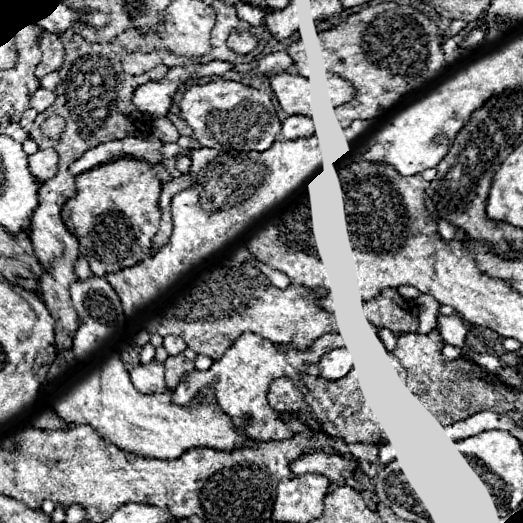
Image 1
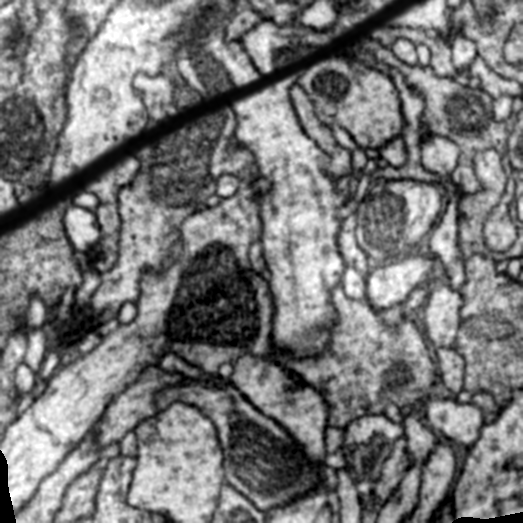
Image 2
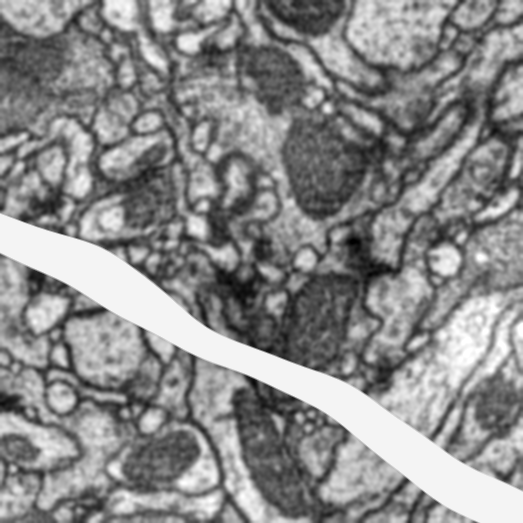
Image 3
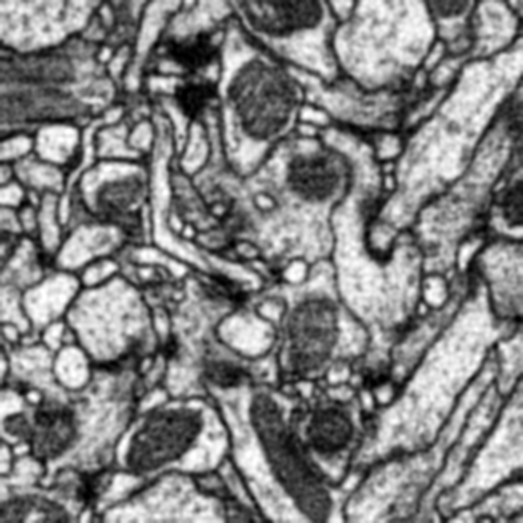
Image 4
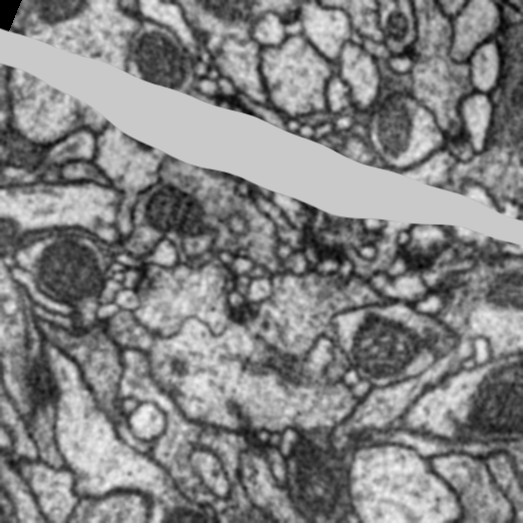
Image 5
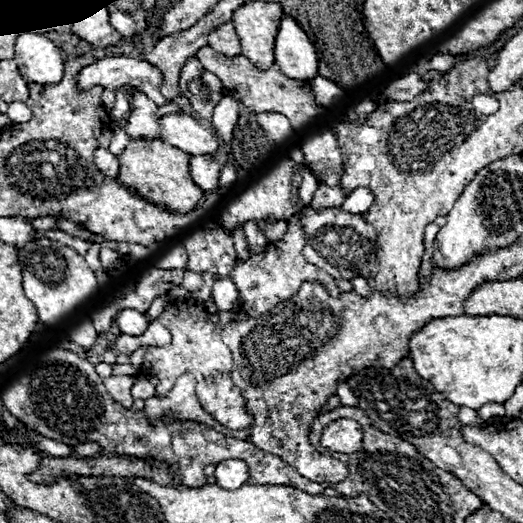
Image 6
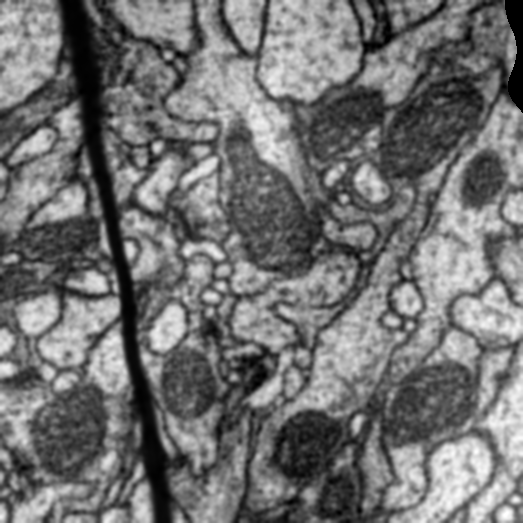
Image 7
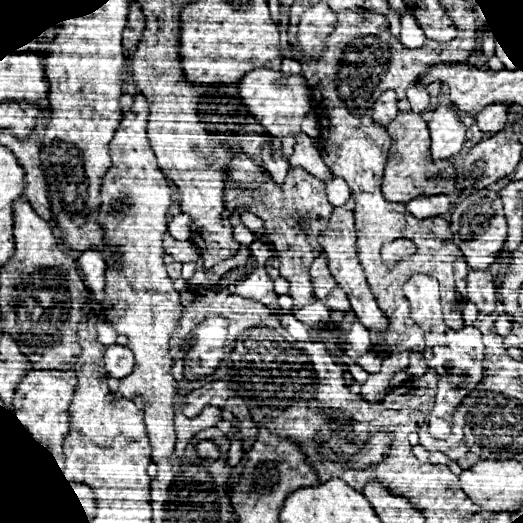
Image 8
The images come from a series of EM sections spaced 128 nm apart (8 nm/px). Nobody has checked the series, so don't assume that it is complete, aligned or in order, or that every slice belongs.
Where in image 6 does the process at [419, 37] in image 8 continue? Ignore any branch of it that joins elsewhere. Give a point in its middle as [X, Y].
[17, 113]

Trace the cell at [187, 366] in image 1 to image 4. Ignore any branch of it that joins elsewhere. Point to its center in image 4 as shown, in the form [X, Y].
[344, 393]

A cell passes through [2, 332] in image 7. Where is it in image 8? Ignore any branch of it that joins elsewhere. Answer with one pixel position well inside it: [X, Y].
[470, 91]

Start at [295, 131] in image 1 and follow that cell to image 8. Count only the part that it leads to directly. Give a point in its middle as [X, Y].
[415, 367]

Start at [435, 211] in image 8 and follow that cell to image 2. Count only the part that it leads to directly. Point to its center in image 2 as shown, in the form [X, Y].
[394, 152]

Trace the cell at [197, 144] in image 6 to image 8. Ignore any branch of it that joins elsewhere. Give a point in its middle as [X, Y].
[446, 134]

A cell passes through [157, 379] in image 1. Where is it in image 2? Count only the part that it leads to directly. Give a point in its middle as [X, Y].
[156, 93]

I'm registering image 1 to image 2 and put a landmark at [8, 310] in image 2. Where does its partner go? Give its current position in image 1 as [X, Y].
[470, 399]

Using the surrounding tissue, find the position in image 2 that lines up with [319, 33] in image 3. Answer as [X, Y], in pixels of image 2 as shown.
[256, 436]

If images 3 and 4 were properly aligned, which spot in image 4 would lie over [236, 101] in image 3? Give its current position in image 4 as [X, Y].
[223, 124]

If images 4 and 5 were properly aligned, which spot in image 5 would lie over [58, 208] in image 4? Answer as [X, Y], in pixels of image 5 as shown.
[408, 84]

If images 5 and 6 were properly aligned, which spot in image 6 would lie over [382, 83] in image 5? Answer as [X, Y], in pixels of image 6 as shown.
[225, 133]

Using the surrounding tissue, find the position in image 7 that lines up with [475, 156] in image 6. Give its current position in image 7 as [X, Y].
[101, 6]

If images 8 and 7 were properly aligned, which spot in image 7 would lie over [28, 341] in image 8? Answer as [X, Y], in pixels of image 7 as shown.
[474, 370]

